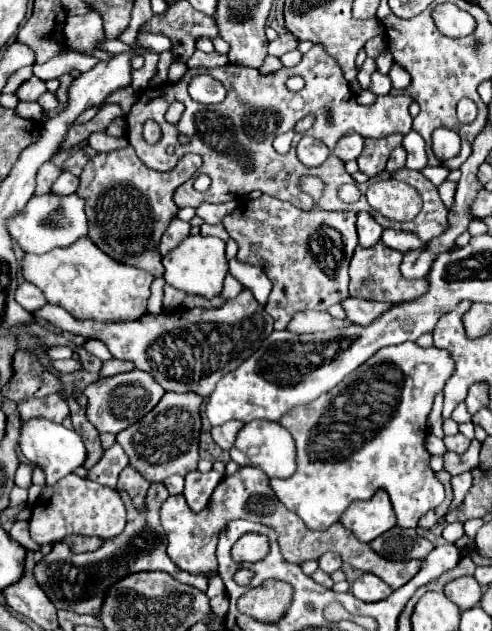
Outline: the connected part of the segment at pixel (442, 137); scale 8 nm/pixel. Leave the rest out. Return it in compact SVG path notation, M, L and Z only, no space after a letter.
M438 128L432 134L432 150L440 160L448 160L460 150L460 136L448 128Z

